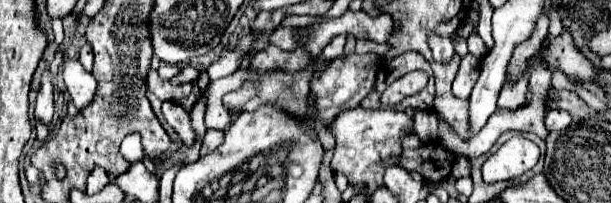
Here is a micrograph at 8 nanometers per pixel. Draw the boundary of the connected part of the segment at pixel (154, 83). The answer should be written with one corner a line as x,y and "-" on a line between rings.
148,69
148,77
146,77
146,87
148,87
148,93
154,93
158,99
162,101
178,101
182,97
186,97
190,91
192,91
192,85
186,83
186,85
180,85
180,87
174,87
170,85
168,81
160,79
158,73
154,69

